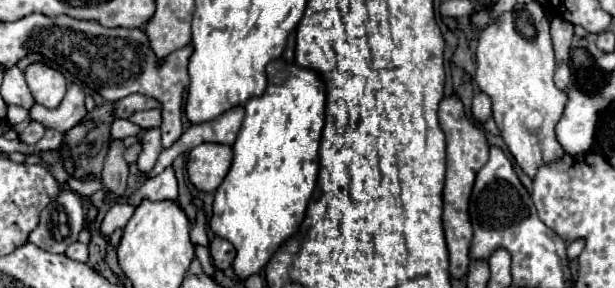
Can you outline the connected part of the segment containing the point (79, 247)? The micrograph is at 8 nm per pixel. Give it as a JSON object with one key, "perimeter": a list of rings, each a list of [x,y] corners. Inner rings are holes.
{"perimeter":[[[76,241],[74,245],[68,247],[68,251],[64,255],[70,257],[70,259],[74,259],[74,261],[88,261],[88,247],[84,243]]]}

